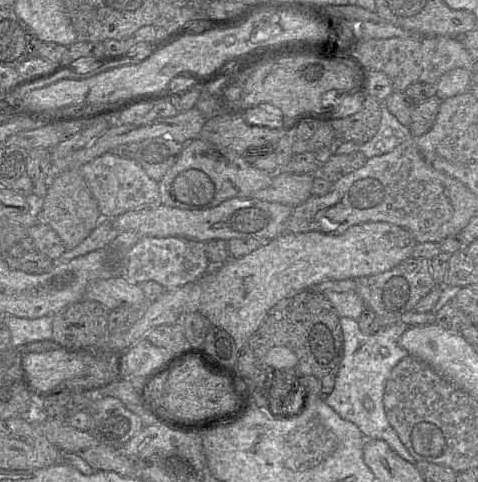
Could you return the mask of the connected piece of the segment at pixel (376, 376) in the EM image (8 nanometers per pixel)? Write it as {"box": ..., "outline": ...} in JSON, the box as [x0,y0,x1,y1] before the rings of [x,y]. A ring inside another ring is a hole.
{"box":[324,317,417,465],"outline":[[[340,317],[344,336],[344,355],[333,391],[324,397],[341,418],[354,423],[366,440],[385,441],[400,457],[415,465],[417,461],[398,438],[387,420],[383,397],[387,380],[396,364],[409,353],[399,345],[401,335],[409,327],[403,322],[381,328],[373,335],[364,334],[357,320]]]}

